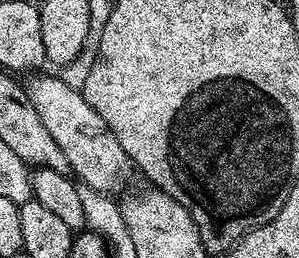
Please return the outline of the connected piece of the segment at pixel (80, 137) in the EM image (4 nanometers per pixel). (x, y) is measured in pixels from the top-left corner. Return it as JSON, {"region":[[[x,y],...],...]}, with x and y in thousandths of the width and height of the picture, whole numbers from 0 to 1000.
{"region":[[[137,287],[94,298],[84,357],[97,368],[104,411],[117,411],[117,442],[130,442],[144,488],[157,488],[171,535],[184,535],[197,581],[211,581],[211,601],[224,609],[231,667],[268,709],[324,744],[385,748],[378,740],[401,721],[405,694],[418,682],[418,636],[425,640],[425,609],[398,566],[385,519],[371,519],[358,473],[344,473],[344,457],[331,457],[331,442],[304,426],[268,349],[224,333],[201,291],[124,291]]]}

